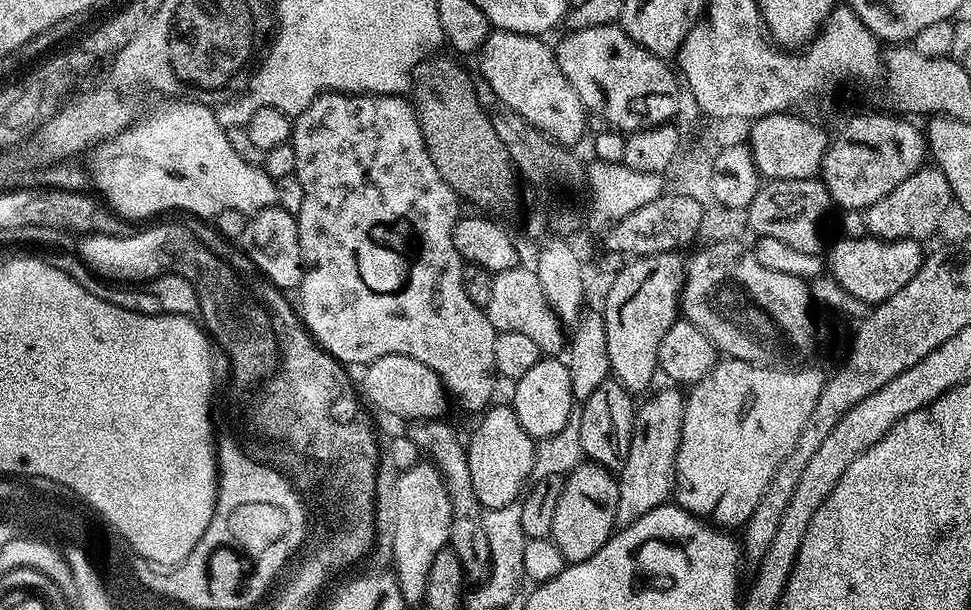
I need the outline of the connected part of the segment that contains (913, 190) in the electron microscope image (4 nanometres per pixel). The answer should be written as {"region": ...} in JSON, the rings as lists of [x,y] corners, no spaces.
{"region":[[[925,166],[917,170],[910,178],[906,178],[906,182],[900,183],[894,190],[890,190],[890,194],[886,194],[886,198],[874,202],[874,206],[866,209],[867,231],[877,240],[919,240],[924,242],[927,241],[927,236],[935,234],[940,219],[948,212],[948,204],[952,203],[952,191],[950,182],[946,182],[946,174],[942,174],[942,170],[935,166]]]}

